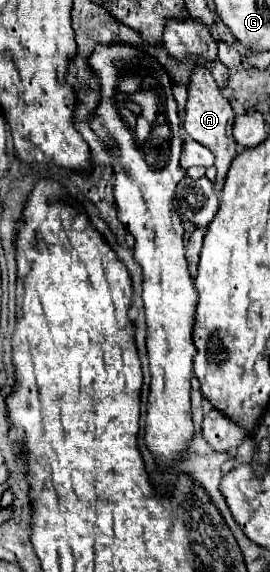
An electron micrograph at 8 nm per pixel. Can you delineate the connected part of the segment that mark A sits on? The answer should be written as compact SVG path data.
M198 68L188 84L188 102L186 102L186 120L184 120L184 130L190 134L190 138L194 138L196 142L200 142L202 146L210 148L216 156L216 182L214 188L220 190L224 186L224 178L226 172L234 160L234 156L238 154L238 142L232 136L232 126L234 126L234 110L228 104L226 98L222 98L220 88L216 84L216 80L212 78L212 74L206 68Z

